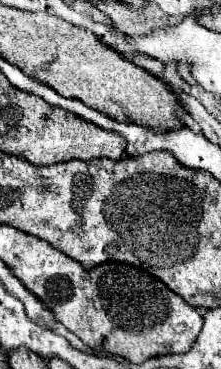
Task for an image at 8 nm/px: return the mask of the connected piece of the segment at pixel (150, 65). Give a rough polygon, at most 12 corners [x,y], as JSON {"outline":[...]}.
{"outline":[[133,56],[131,62],[151,74],[163,72],[163,64],[147,58]]}

